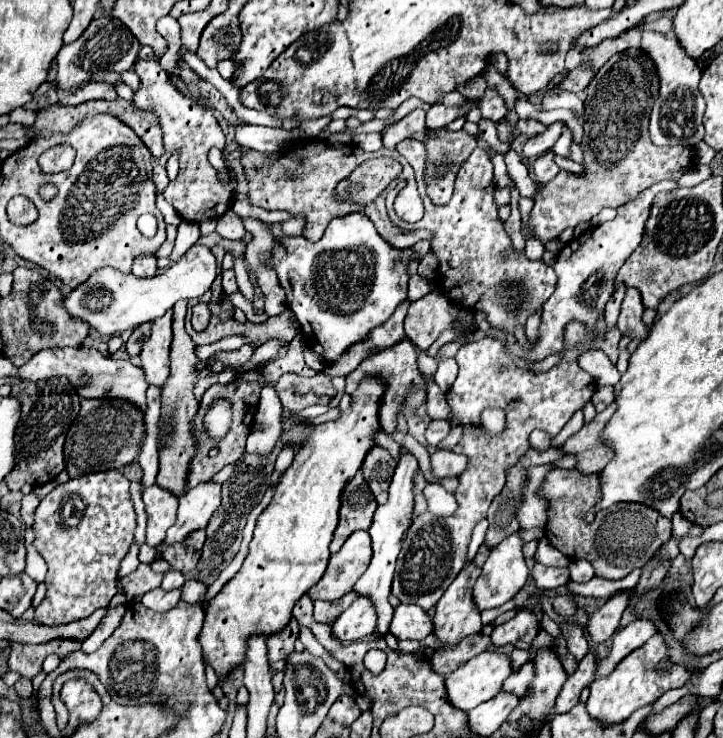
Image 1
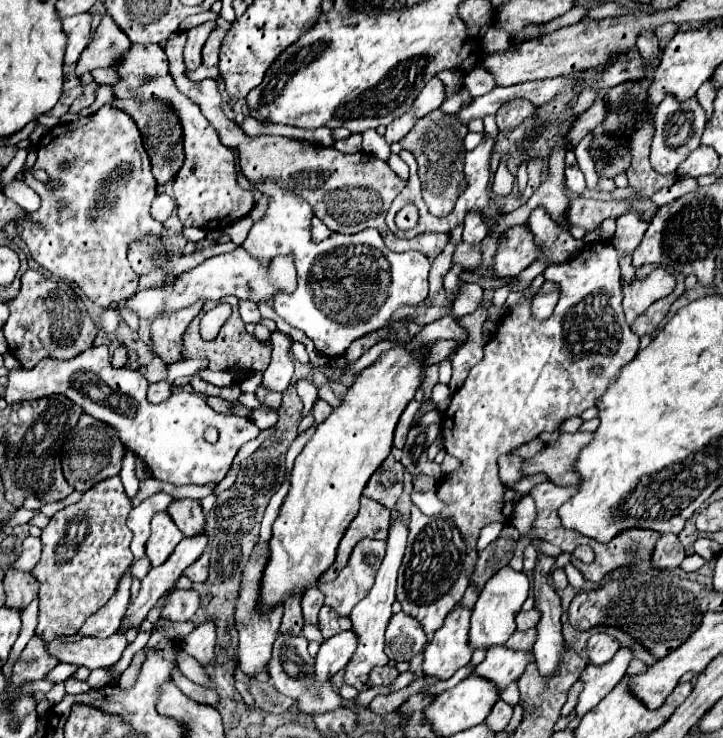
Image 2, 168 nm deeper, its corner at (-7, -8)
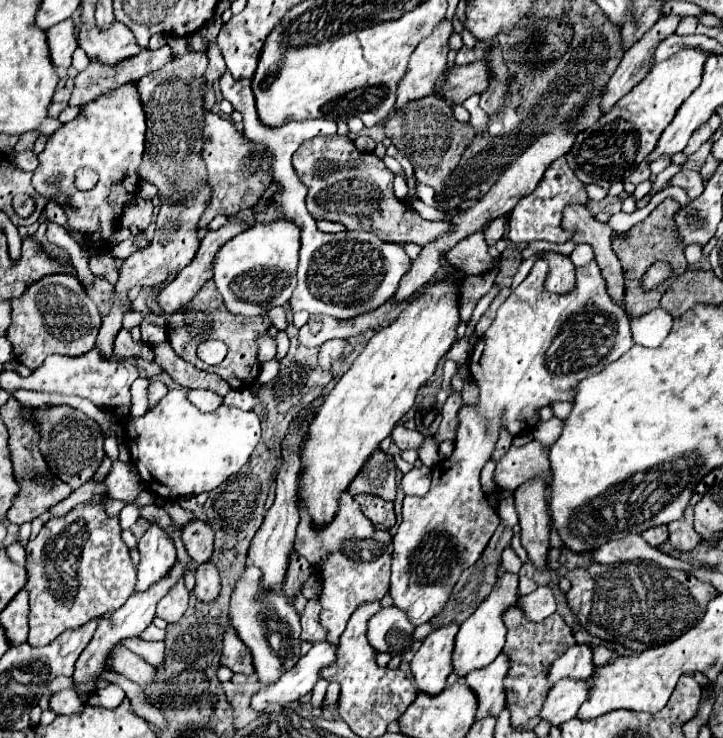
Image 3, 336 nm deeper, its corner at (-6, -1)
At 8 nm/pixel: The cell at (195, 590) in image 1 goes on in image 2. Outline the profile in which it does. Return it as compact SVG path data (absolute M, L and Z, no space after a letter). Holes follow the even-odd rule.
M196 589L172 591L162 609L162 617L168 621L186 621L198 611L198 607L200 607L200 595Z

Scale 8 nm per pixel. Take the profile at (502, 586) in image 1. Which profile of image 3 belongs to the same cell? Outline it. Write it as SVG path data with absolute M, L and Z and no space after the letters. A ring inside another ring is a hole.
M503 574L493 592L491 592L491 598L487 598L477 610L473 616L469 616L469 620L465 620L455 636L455 650L453 650L453 658L451 658L451 664L453 664L453 672L457 676L467 676L469 672L473 670L479 670L479 668L485 668L487 664L491 664L503 650L503 644L505 644L505 632L507 628L503 628L503 612L511 606L517 604L517 574Z

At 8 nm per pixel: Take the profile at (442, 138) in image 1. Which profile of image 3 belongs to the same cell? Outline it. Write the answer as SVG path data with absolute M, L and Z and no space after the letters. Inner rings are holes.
M425 96L407 102L401 108L393 108L391 116L387 116L383 124L385 136L391 138L391 144L411 160L415 178L427 186L433 186L435 190L439 190L443 180L453 172L473 136L471 124L455 122L451 112L453 110L447 102L439 100L437 96Z

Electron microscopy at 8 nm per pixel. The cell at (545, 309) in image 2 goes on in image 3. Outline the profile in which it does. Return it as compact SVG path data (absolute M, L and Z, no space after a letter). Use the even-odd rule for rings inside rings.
M545 252L543 256L549 264L549 274L545 288L555 294L569 294L575 288L575 268L569 260L569 256L557 254L557 252Z

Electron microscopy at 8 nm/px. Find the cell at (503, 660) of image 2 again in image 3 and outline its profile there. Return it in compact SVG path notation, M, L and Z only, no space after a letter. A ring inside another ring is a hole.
M497 656L487 668L481 668L479 672L471 672L471 676L465 676L465 684L477 696L475 720L481 720L485 716L497 718L505 708L503 700L505 672L507 672L507 656Z

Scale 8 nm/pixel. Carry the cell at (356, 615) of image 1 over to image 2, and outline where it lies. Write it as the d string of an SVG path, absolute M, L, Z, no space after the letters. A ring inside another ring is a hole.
M352 629L324 641L316 655L316 677L326 679L332 677L336 671L344 669L356 651L356 643L358 635Z

